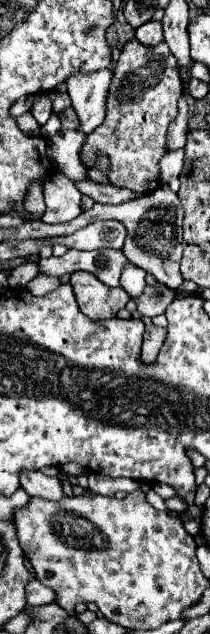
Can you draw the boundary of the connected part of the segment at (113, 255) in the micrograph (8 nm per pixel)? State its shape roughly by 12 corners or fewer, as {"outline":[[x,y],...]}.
{"outline":[[69,249],[39,259],[45,275],[89,271],[119,285],[129,259],[121,249]]}

